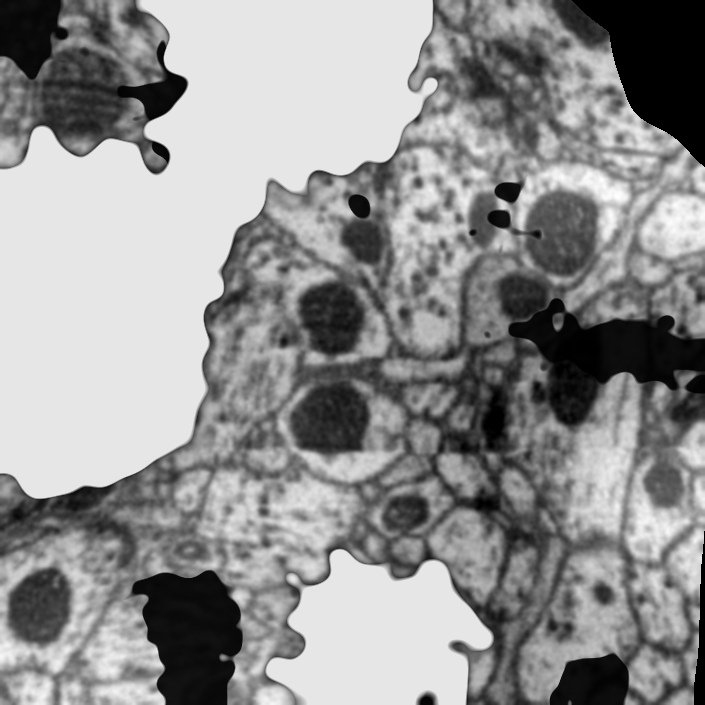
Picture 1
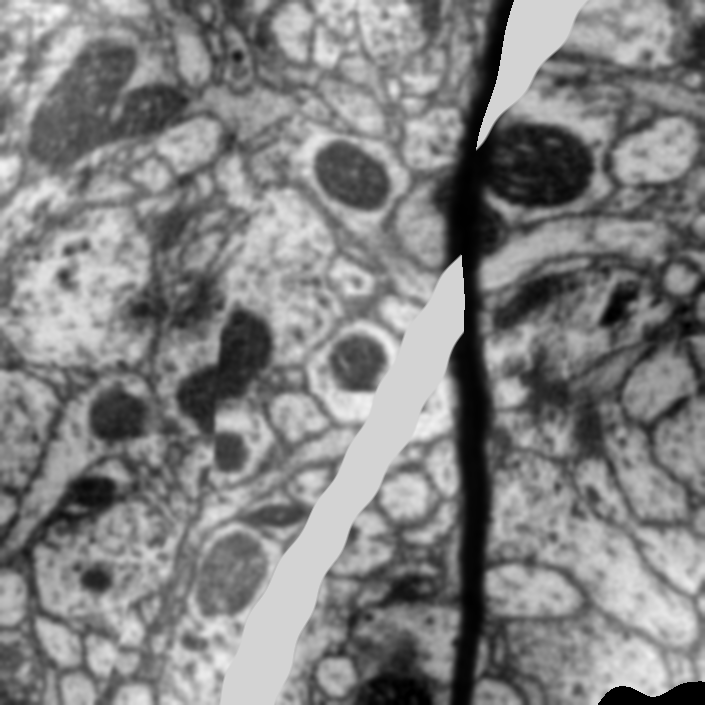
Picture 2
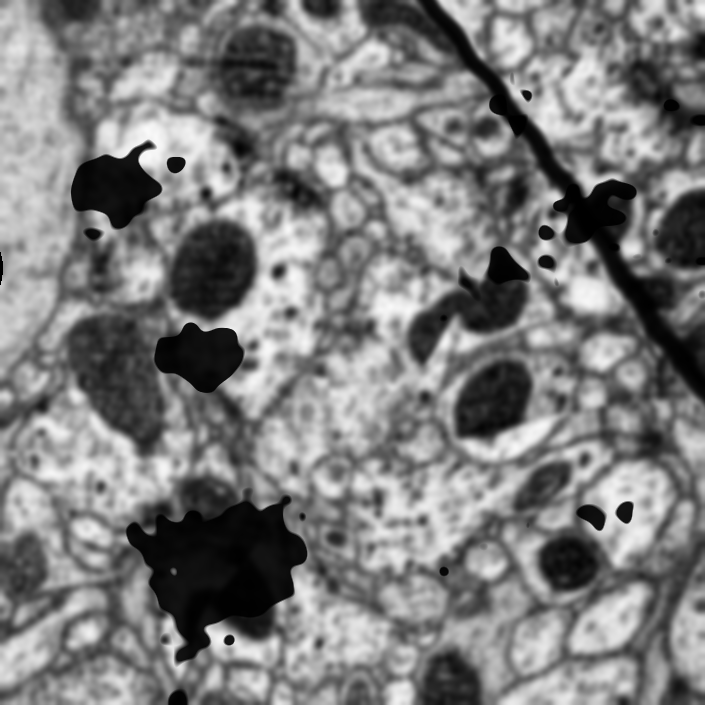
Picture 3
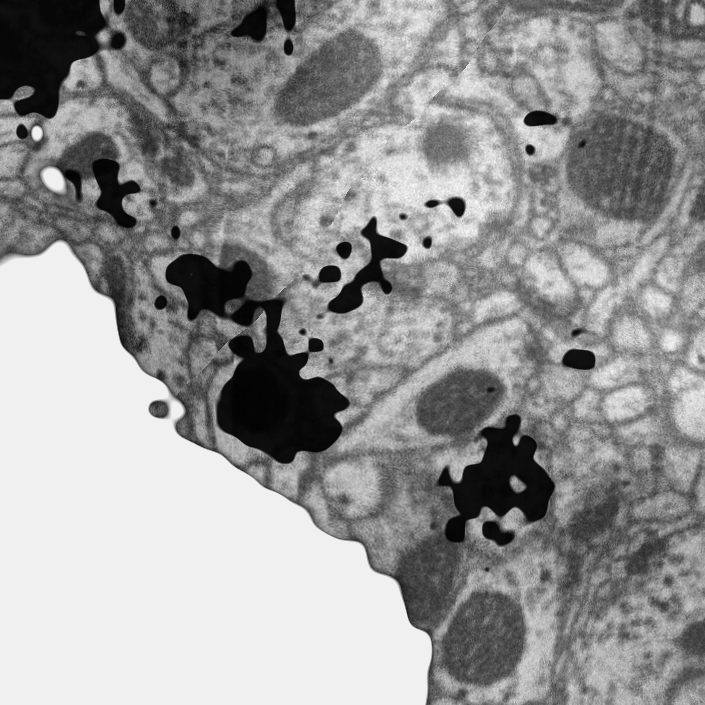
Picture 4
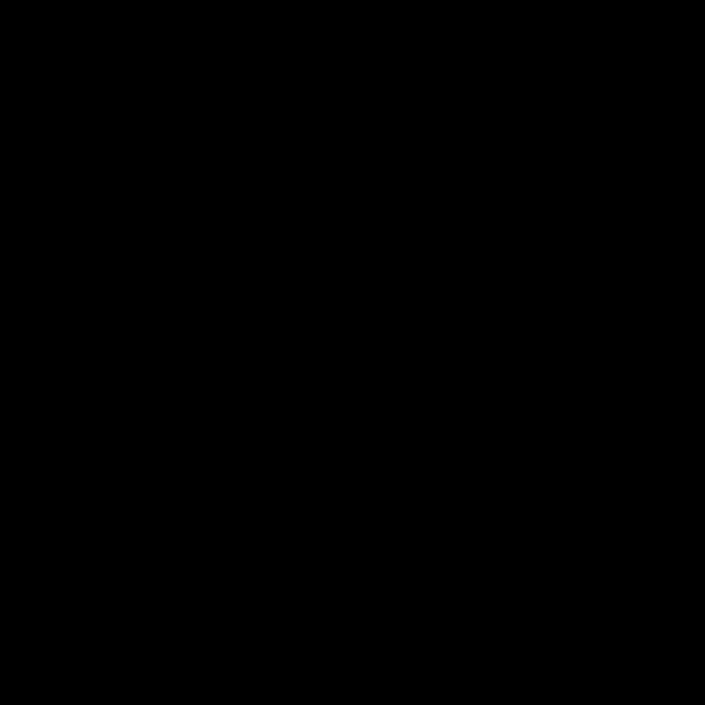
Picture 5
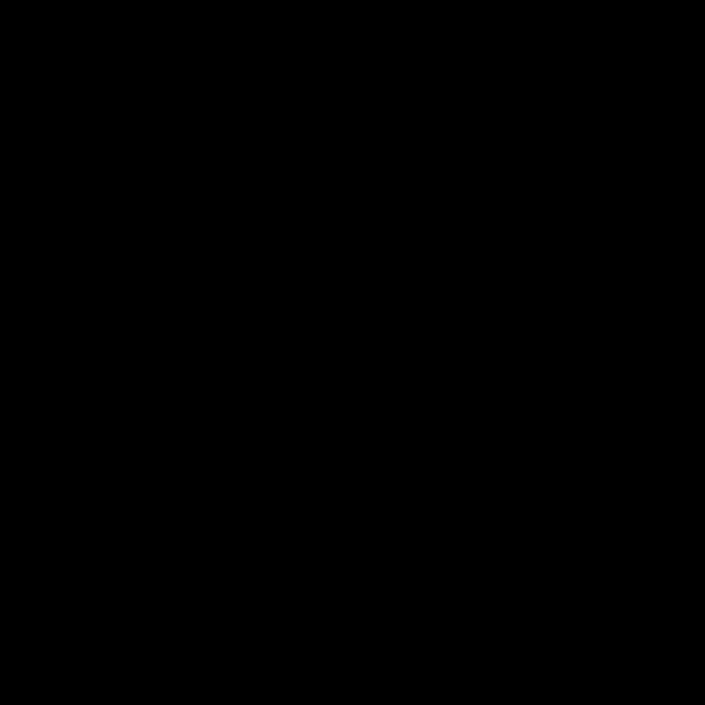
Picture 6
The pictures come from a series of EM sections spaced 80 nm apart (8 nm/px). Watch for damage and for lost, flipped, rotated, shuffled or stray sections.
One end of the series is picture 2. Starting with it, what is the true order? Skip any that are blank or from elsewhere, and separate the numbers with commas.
2, 4, 1, 3

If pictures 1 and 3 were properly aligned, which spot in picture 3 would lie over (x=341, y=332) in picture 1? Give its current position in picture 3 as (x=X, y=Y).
(x=496, y=310)

